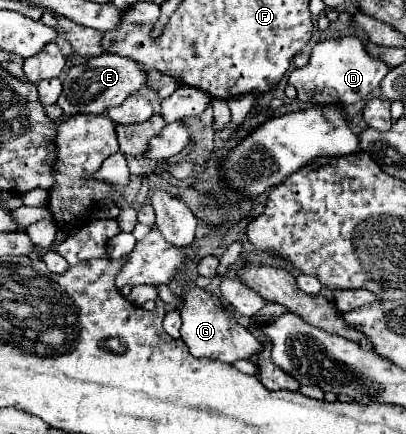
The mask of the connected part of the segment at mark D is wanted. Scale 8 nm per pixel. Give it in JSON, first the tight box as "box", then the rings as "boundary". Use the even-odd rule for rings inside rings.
{"box":[287,37,389,105],"boundary":[[[331,37],[313,47],[309,63],[301,69],[293,69],[287,83],[297,89],[299,101],[309,101],[315,105],[345,105],[357,103],[371,95],[387,73],[389,67],[377,59],[371,59],[363,41],[357,37]]]}

